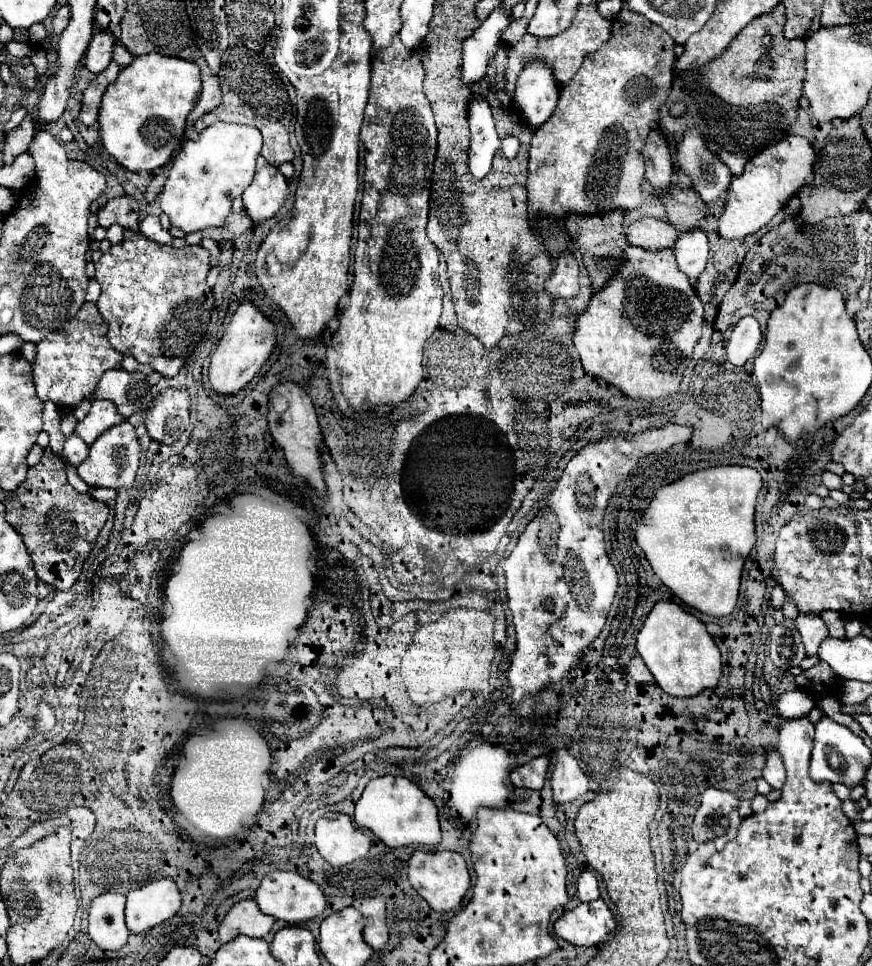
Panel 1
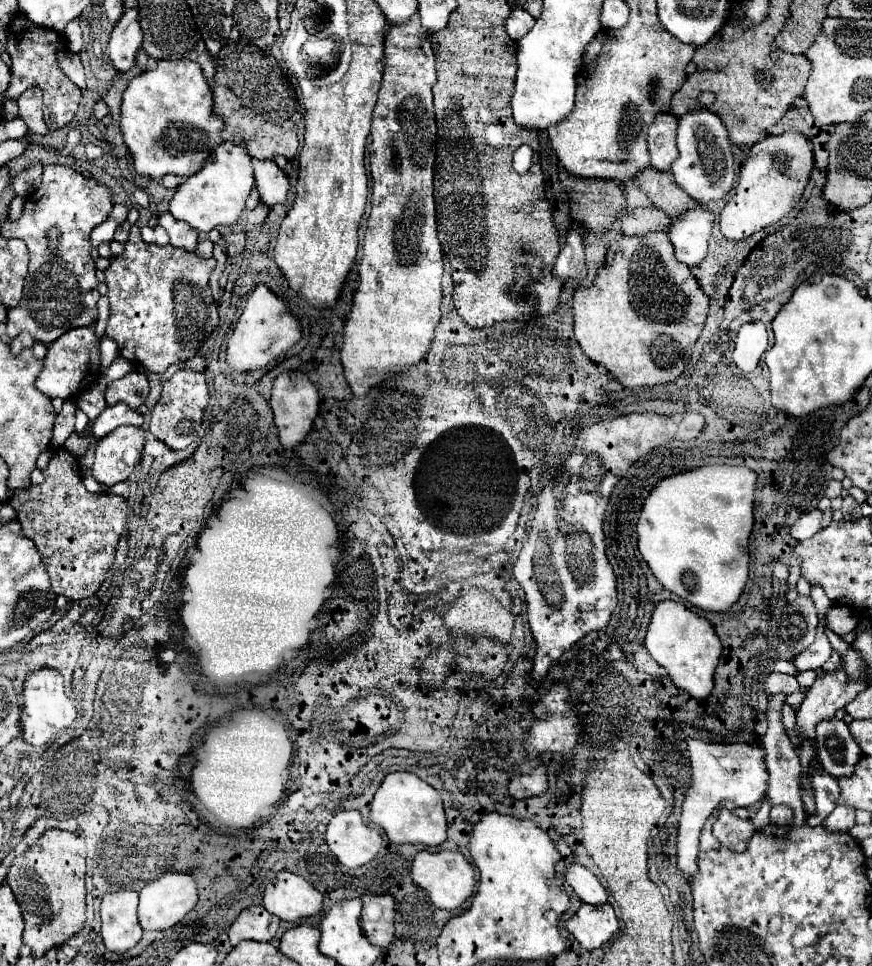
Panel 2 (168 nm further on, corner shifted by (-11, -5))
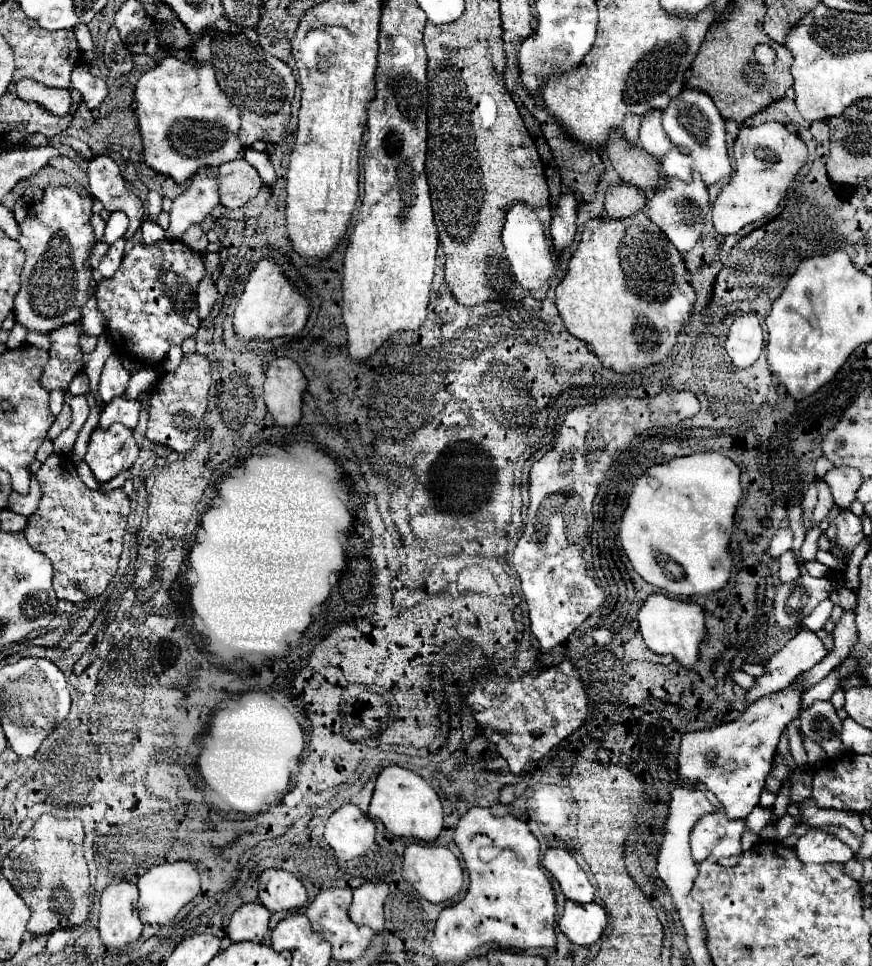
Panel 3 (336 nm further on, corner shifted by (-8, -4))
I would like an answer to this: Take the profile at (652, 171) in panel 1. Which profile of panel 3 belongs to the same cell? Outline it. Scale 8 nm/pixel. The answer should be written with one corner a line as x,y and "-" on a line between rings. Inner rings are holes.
652,109
644,115
640,127
640,147
652,157
664,157
670,151
670,137
662,129
662,111

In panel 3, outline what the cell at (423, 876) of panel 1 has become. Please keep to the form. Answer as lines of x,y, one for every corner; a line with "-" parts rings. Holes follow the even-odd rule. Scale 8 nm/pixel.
418,843
408,845
404,851
402,877
430,903
444,903
454,899
460,893
462,881
464,881
460,861
450,849
436,847
436,845
418,845

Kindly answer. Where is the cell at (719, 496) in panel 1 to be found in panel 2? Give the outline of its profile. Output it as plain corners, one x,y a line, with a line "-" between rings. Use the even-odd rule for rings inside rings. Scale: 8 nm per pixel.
705,464
657,482
637,520
637,548
653,576
701,610
731,608
749,574
749,534
757,476
747,466

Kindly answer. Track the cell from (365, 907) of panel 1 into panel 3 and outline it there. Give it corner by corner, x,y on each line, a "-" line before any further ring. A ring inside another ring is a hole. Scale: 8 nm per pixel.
368,883
354,889
354,901
350,905
350,919
356,925
368,925
374,933
384,931
384,901
388,897
386,883

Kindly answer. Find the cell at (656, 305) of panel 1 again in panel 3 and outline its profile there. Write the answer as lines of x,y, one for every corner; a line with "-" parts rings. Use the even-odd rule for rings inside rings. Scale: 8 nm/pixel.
636,213
632,217
626,217
622,221
612,221
608,217
604,219
594,219
594,221
586,221
584,231
582,231
582,239
578,243
578,249
574,251
570,265
568,265
568,273
562,279
562,283
556,287
556,305
560,311
560,317
564,319
566,329
570,331
570,335
574,335
576,339
584,341
588,345
590,351
594,351
598,355
598,359
602,361
604,367
616,371
616,373
634,373
634,371
642,371
644,367
656,365
656,363
664,363
670,357
672,347
676,345
676,339
680,335
680,329
688,323
692,311
694,311
694,289
692,285
684,279
688,275
688,269
682,261
682,255
676,251
676,247
666,239
666,235
658,229
658,225
654,225
644,213

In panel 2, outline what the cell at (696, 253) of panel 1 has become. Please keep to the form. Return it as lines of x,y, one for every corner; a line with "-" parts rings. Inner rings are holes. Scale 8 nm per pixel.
703,204
691,206
673,218
667,236
675,246
675,256
687,266
697,266
707,254
707,242
713,228
713,214

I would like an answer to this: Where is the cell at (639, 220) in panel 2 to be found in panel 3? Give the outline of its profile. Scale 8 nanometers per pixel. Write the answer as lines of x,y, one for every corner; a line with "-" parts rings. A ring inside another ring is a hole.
618,183
608,189
606,193
606,213
610,219
622,219
632,217
638,211
644,211
646,207
646,195
642,189
626,183

